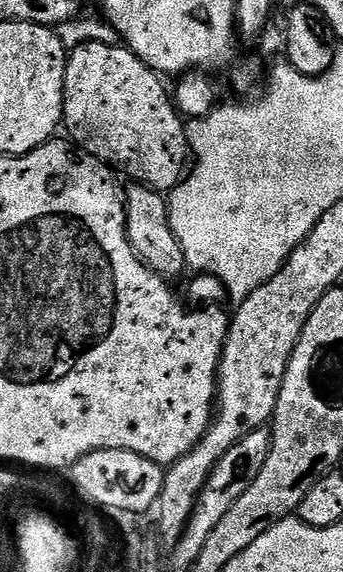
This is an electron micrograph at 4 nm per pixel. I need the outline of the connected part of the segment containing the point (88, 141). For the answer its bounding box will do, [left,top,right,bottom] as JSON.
[62,42,188,193]

